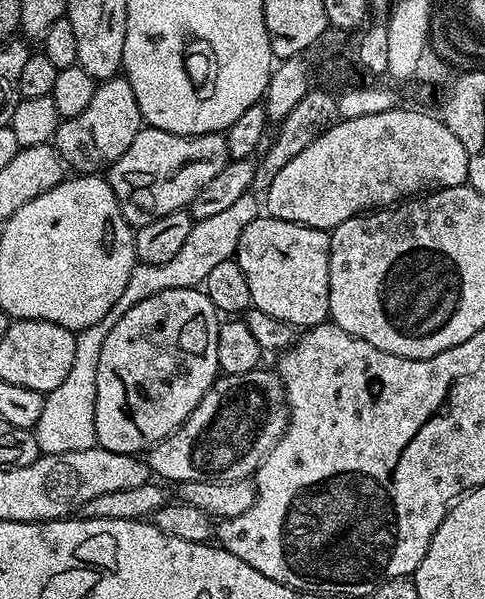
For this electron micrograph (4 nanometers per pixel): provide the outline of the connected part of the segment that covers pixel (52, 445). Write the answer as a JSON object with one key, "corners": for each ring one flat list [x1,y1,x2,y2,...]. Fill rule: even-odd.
{"corners":[[251,195,235,200,227,209,223,209,218,215,213,215,210,219,202,219,195,222,190,231,190,236,186,238,186,243,182,243,182,251,170,259,170,263,161,265,141,265,136,264,130,271,130,280,126,282,126,287,120,296,90,327,79,330,76,333,76,346,74,347,74,367,70,367,66,379,62,379,59,387,54,387,44,398,42,407,42,419,38,419,35,427,36,438,40,444,41,454,65,453,66,451,82,451,93,448,96,439,96,420,94,411,96,410,96,384,98,383,98,355,102,355,102,343,106,335,110,335,110,327,134,307,134,303,142,303,142,299,150,299,150,295,158,295,167,289,195,289,203,286,206,275,218,267,218,263,231,261,235,258,238,239,242,239,242,231,250,227,250,223,258,215,257,198]]}

